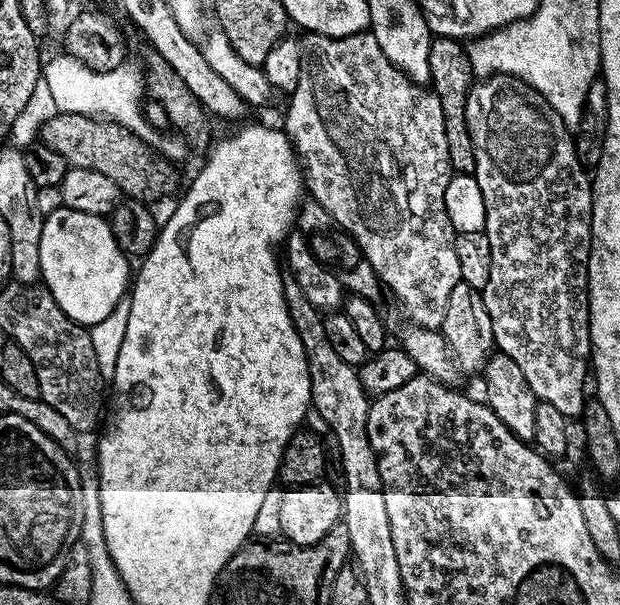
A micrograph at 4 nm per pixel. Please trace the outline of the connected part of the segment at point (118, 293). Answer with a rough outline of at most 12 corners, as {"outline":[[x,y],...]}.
{"outline":[[44,216],[42,282],[94,325],[120,306],[130,260],[108,220]]}

